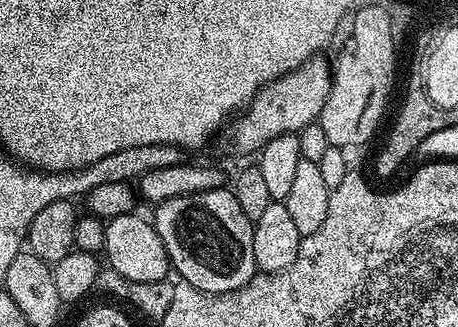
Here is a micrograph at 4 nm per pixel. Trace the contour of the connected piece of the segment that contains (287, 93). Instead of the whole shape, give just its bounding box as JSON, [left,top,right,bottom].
[225,56,332,156]

